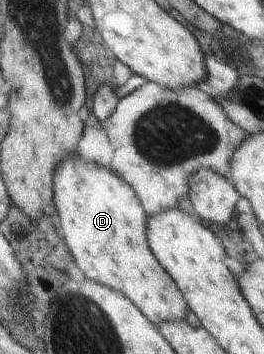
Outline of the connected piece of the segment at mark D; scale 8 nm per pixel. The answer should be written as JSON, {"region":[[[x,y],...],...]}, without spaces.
{"region":[[[77,153],[65,158],[55,173],[53,201],[53,209],[56,211],[65,243],[68,243],[69,249],[73,251],[73,261],[83,271],[85,278],[117,288],[123,295],[128,296],[157,328],[165,322],[185,321],[187,301],[177,287],[176,280],[153,255],[147,241],[149,222],[145,223],[147,215],[140,196],[109,164],[88,162]]]}

